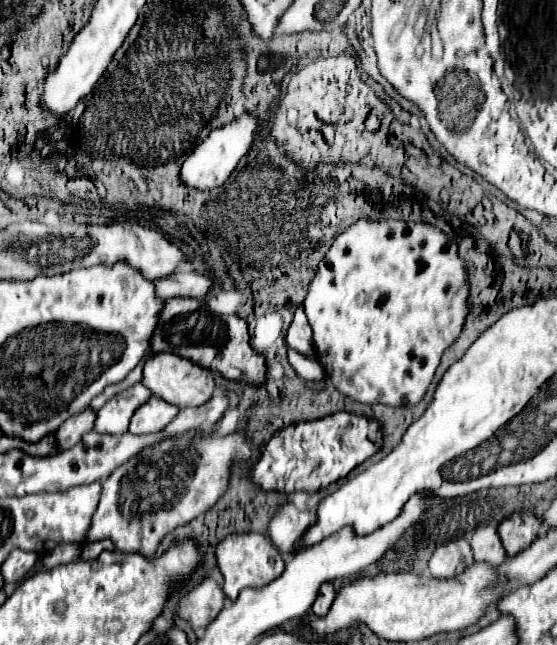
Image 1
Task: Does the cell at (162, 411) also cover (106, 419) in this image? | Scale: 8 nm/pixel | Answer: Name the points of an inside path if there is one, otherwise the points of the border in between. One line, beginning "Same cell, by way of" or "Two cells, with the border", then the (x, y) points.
Two cells, with the border (128, 432), (131, 417), (152, 396)

